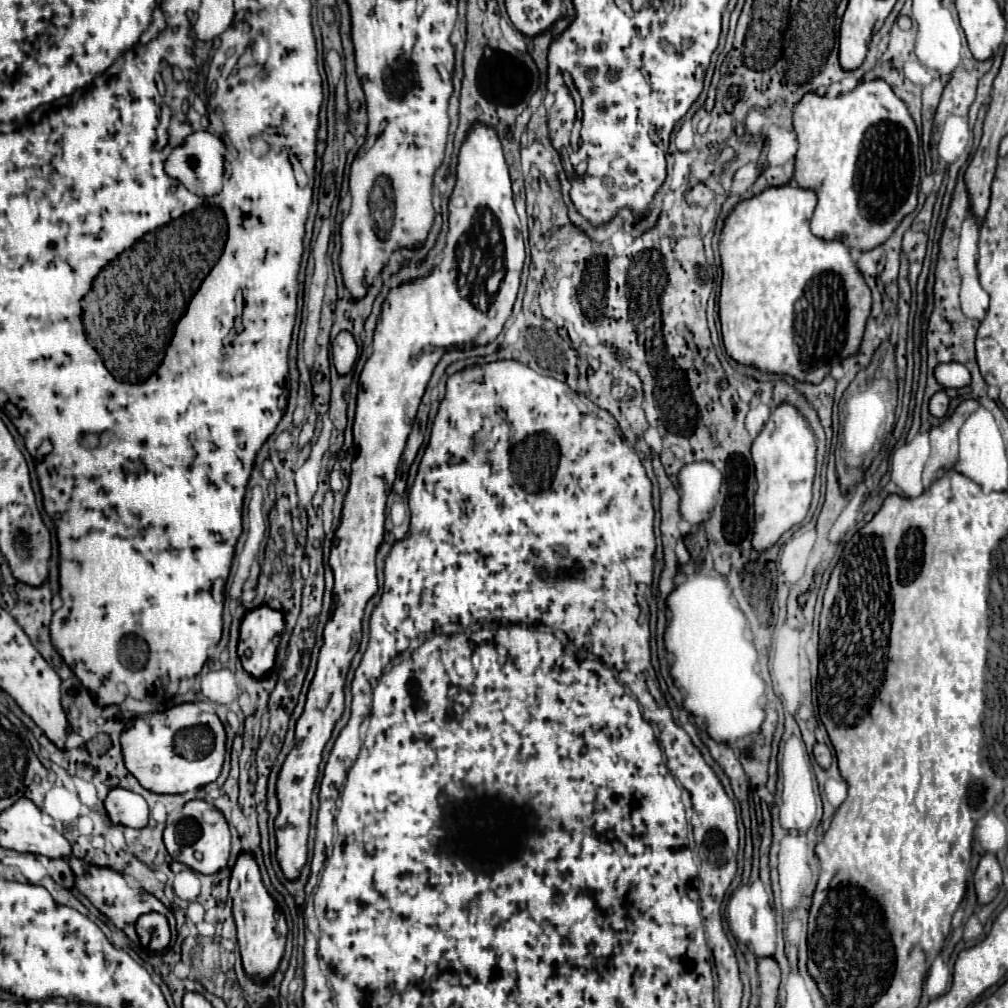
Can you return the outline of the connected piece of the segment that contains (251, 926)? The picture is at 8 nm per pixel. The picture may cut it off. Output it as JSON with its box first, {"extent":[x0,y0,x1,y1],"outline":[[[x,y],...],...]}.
{"extent":[229,853,287,983],"outline":[[[241,853],[233,871],[231,871],[231,885],[229,895],[233,899],[233,917],[237,923],[237,939],[241,947],[243,967],[249,971],[253,979],[261,983],[261,979],[267,979],[277,969],[283,949],[285,949],[285,937],[287,937],[287,923],[285,915],[279,913],[279,907],[275,899],[269,895],[269,891],[263,885],[259,865],[251,853]]]}

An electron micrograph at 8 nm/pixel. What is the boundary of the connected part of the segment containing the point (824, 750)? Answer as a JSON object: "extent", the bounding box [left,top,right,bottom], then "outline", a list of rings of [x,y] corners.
{"extent":[813,743,831,769],"outline":[[[817,743],[815,749],[813,749],[813,755],[815,755],[817,763],[819,763],[823,769],[829,769],[829,765],[831,765],[831,751],[829,751],[829,747],[827,747],[825,743]]]}

